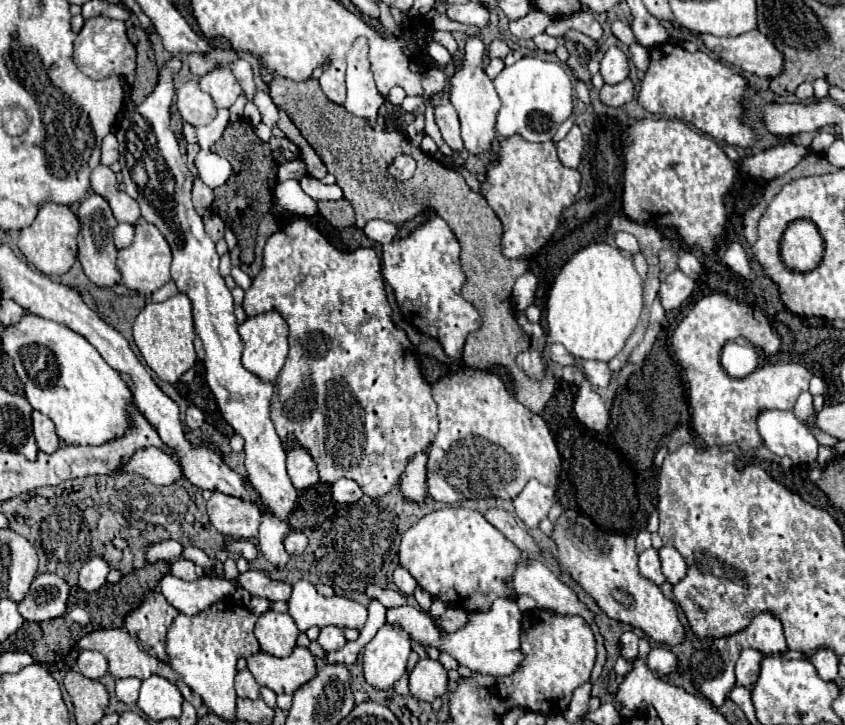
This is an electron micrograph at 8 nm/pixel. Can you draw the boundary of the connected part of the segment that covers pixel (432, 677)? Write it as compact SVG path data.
M422 658L410 672L410 696L422 702L432 702L448 690L448 674L438 660Z

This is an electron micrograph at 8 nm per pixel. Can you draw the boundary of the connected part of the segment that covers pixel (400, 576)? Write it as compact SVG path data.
M398 566L398 568L394 570L394 584L396 584L398 590L404 592L404 594L412 594L414 588L418 586L416 580L412 578L412 574L410 574L406 568L402 568L402 566Z

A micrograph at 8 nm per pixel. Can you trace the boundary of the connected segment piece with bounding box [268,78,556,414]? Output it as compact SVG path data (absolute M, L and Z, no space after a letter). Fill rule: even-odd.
M280 78L280 80L272 80L268 88L274 104L288 114L288 118L298 126L298 130L308 140L308 144L322 158L328 172L336 176L336 184L342 188L344 198L356 210L358 228L364 228L366 222L372 218L380 218L401 227L421 214L423 209L434 210L440 218L444 218L450 224L462 246L462 262L466 272L466 284L462 288L462 296L468 302L472 302L482 316L482 328L472 336L468 336L462 360L468 368L476 368L476 370L492 370L494 366L506 368L512 376L514 398L520 404L524 404L530 412L540 414L554 392L556 380L552 372L546 372L546 378L542 382L536 382L524 376L524 372L520 372L520 368L516 366L514 360L516 352L528 348L530 336L522 332L510 308L512 286L516 278L528 270L530 258L510 260L502 254L504 228L498 216L488 206L486 198L474 194L458 170L448 168L438 160L434 160L432 156L426 156L420 148L414 148L402 132L368 128L368 124L364 124L362 118L346 112L338 104L332 104L320 90L318 80L310 78L304 82L292 82ZM400 154L412 156L418 164L416 174L408 182L396 182L386 172L388 162Z

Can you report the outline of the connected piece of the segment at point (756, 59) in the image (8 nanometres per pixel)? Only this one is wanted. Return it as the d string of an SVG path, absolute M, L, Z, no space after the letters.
M758 30L734 38L716 38L708 34L700 38L718 58L746 72L764 78L776 78L784 72L784 54Z

